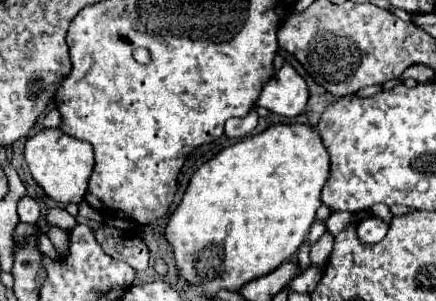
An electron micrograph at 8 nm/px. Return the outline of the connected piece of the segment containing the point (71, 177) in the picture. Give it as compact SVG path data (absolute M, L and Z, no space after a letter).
M60 128L40 130L38 134L26 140L24 158L30 168L32 178L36 180L38 186L42 186L48 198L62 204L70 204L70 202L80 204L84 200L88 180L94 168L94 152L90 144L82 140L74 140L72 136L66 136Z

